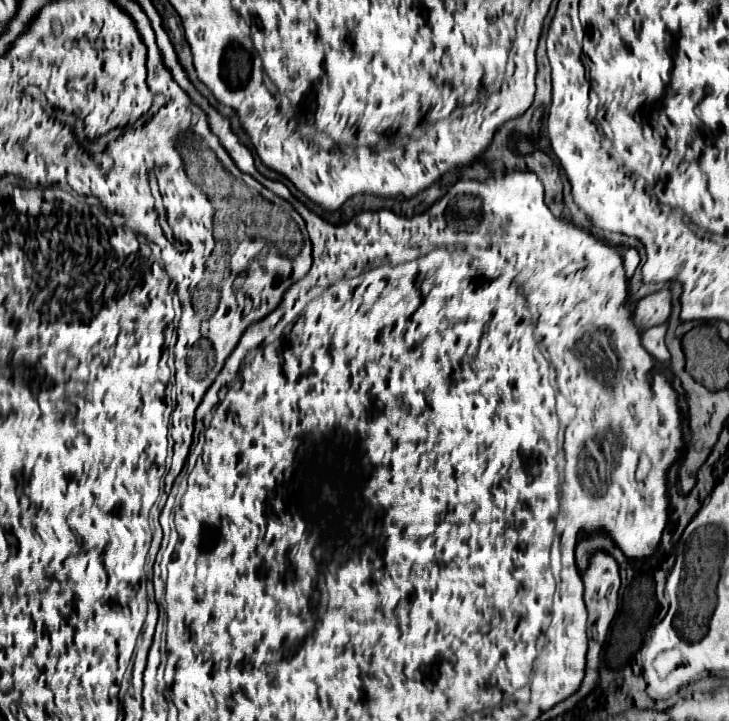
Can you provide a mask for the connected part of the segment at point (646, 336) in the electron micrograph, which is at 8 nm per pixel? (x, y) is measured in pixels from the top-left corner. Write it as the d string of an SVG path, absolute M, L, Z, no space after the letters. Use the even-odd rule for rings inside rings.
M666 324L662 326L654 326L652 330L644 330L642 334L642 344L644 348L656 358L656 360L668 360L670 358L670 352L664 344L664 334L666 334Z

